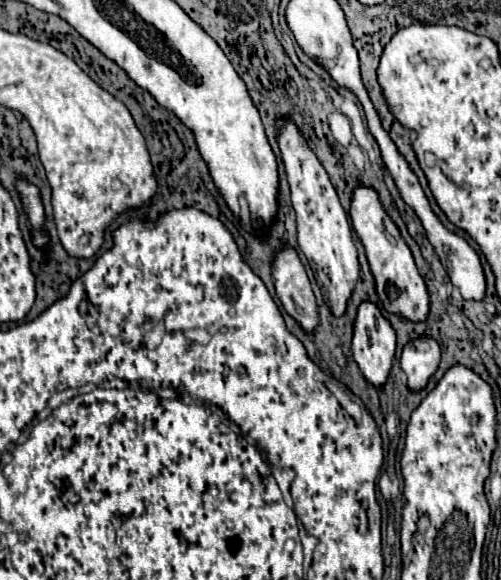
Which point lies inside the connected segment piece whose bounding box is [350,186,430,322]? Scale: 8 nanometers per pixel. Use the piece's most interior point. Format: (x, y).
(402, 291)

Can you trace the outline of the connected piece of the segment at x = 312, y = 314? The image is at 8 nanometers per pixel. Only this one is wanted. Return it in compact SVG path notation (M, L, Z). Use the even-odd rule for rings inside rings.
M284 248L278 252L272 264L272 274L276 294L284 310L302 326L306 334L312 334L318 326L318 308L306 270L294 248Z

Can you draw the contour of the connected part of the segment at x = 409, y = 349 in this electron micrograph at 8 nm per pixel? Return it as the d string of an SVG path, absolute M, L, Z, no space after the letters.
M418 338L404 346L400 366L408 376L410 390L422 390L440 364L440 348L432 338Z

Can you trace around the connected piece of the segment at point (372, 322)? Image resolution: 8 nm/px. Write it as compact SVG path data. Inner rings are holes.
M362 302L358 308L358 316L354 324L354 338L352 338L352 356L360 368L360 374L376 388L384 386L392 370L394 354L396 354L396 334L390 322L380 314L380 310L374 304Z

